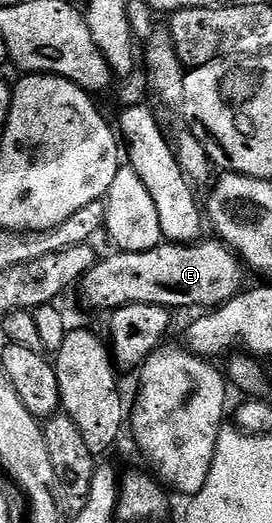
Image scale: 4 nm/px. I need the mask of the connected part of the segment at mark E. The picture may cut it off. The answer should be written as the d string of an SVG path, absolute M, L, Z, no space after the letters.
M201 239L191 245L177 245L175 243L161 243L152 246L146 251L112 251L108 258L97 260L93 269L78 282L80 297L92 309L105 309L111 311L120 309L130 303L150 303L160 305L163 309L177 311L176 309L192 309L195 305L208 305L204 307L219 307L234 299L246 288L244 273L246 266L223 241L219 239Z

